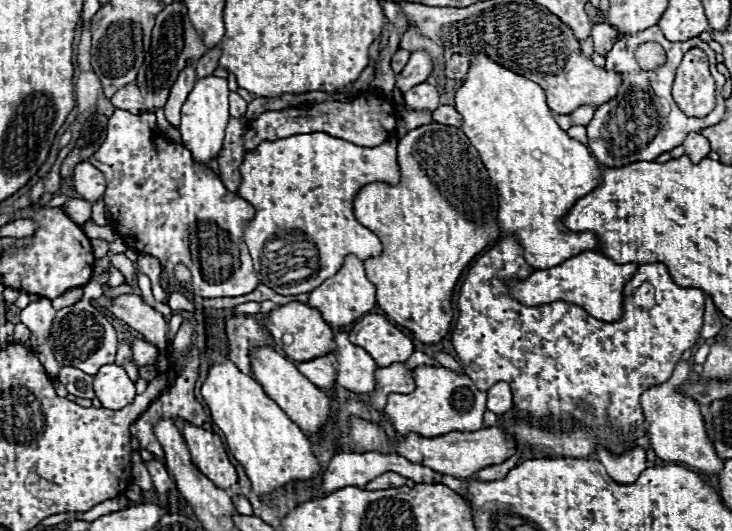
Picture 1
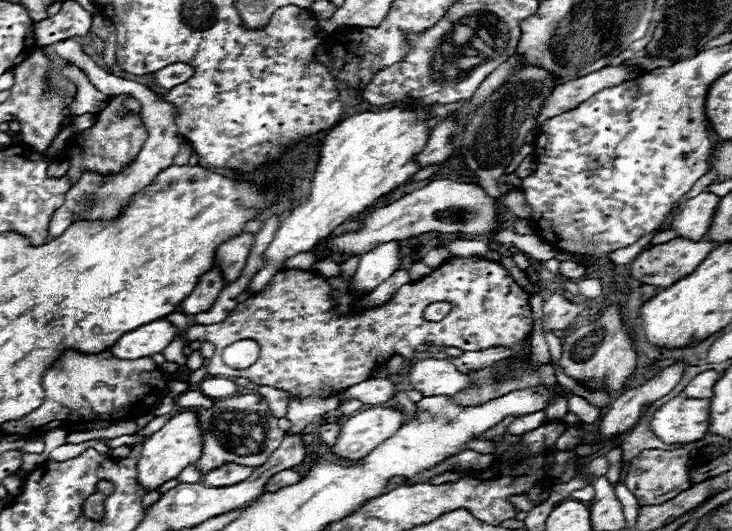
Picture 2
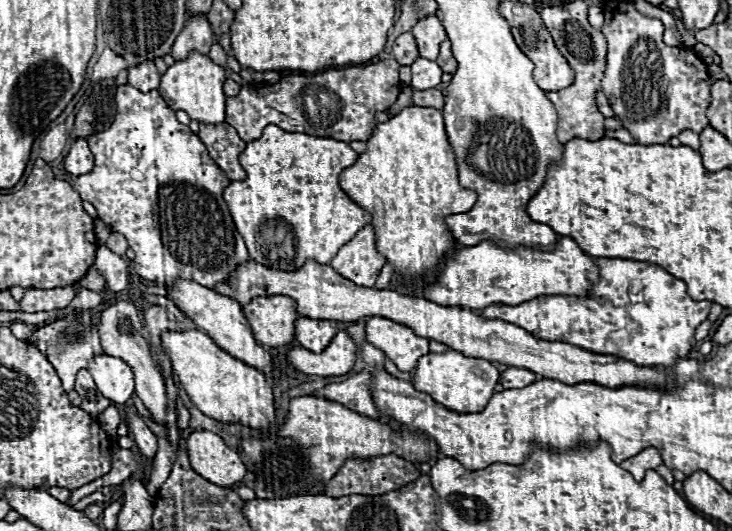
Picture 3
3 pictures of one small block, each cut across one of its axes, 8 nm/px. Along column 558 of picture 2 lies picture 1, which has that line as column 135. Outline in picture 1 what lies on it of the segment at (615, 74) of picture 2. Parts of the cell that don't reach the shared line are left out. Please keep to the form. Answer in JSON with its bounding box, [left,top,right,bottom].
[110,84,144,114]

